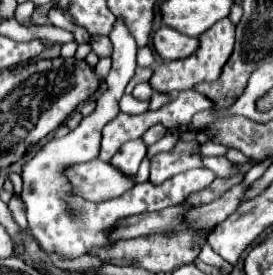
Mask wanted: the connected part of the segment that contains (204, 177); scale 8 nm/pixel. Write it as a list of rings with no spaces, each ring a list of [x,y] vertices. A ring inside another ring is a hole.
[[[116,18],[114,28],[110,32],[110,40],[114,46],[112,52],[112,68],[110,74],[106,76],[106,92],[98,98],[96,110],[82,118],[82,122],[64,138],[52,138],[50,142],[46,142],[46,146],[42,146],[36,156],[24,164],[22,170],[22,200],[26,204],[28,210],[28,226],[32,230],[34,240],[42,246],[42,250],[46,252],[56,252],[60,256],[66,258],[74,258],[74,256],[84,256],[88,254],[94,246],[106,246],[112,240],[108,240],[106,230],[110,230],[120,218],[126,216],[134,216],[134,214],[142,214],[144,210],[128,210],[128,208],[158,208],[164,210],[168,206],[176,206],[182,204],[184,198],[192,192],[202,190],[204,186],[208,186],[216,174],[208,168],[198,168],[198,170],[188,170],[182,172],[170,180],[166,180],[160,186],[154,186],[150,182],[136,184],[131,190],[125,194],[108,200],[108,202],[86,202],[82,198],[72,196],[72,188],[68,186],[68,180],[64,176],[64,170],[70,164],[80,164],[80,162],[88,162],[94,160],[100,152],[100,132],[102,126],[106,122],[110,122],[114,118],[114,114],[118,114],[118,100],[124,94],[124,88],[128,84],[128,80],[134,76],[136,70],[136,40],[132,38],[130,30],[126,28],[126,24]]]

